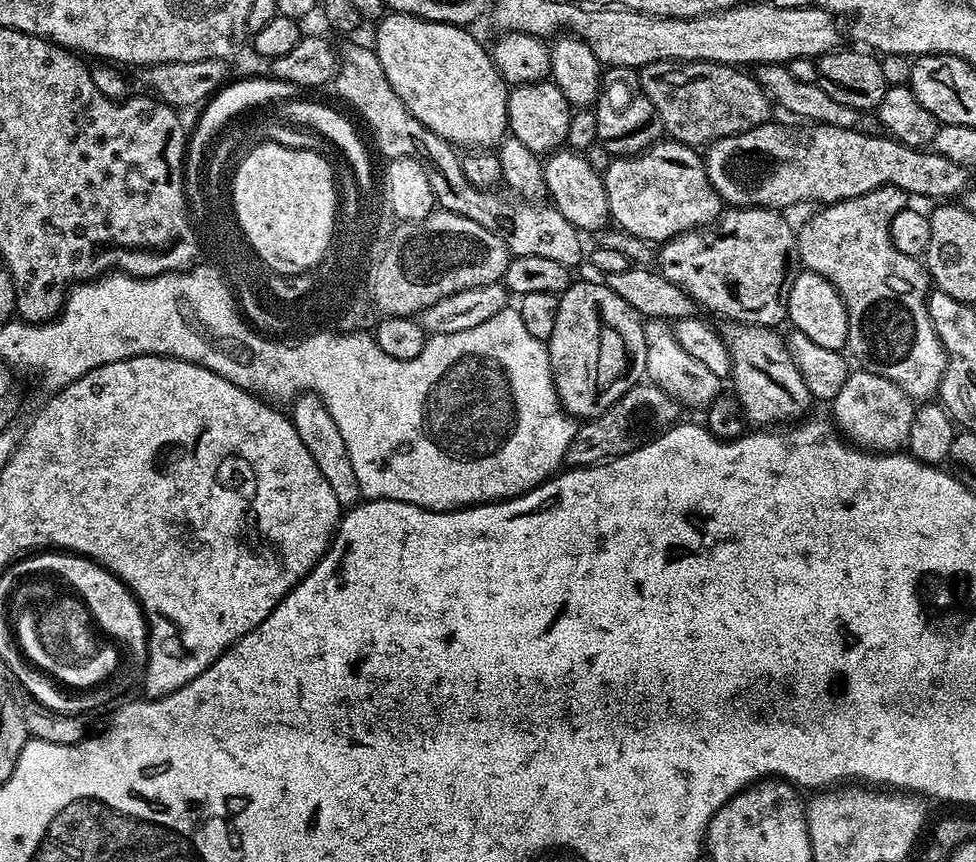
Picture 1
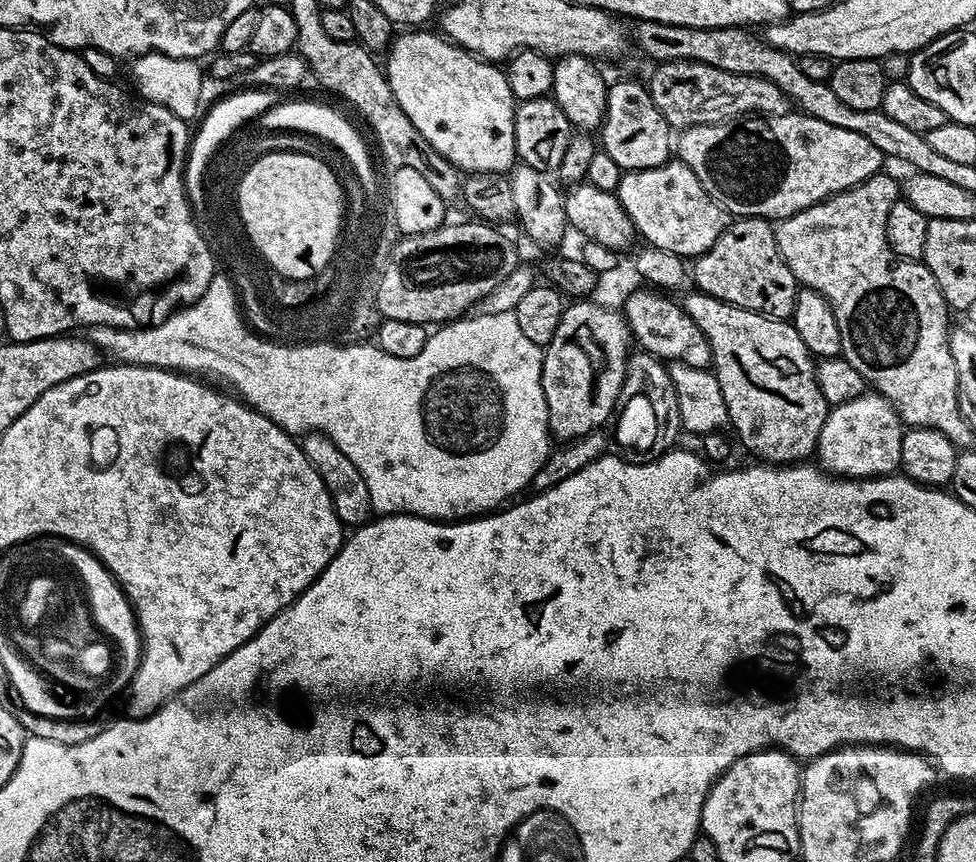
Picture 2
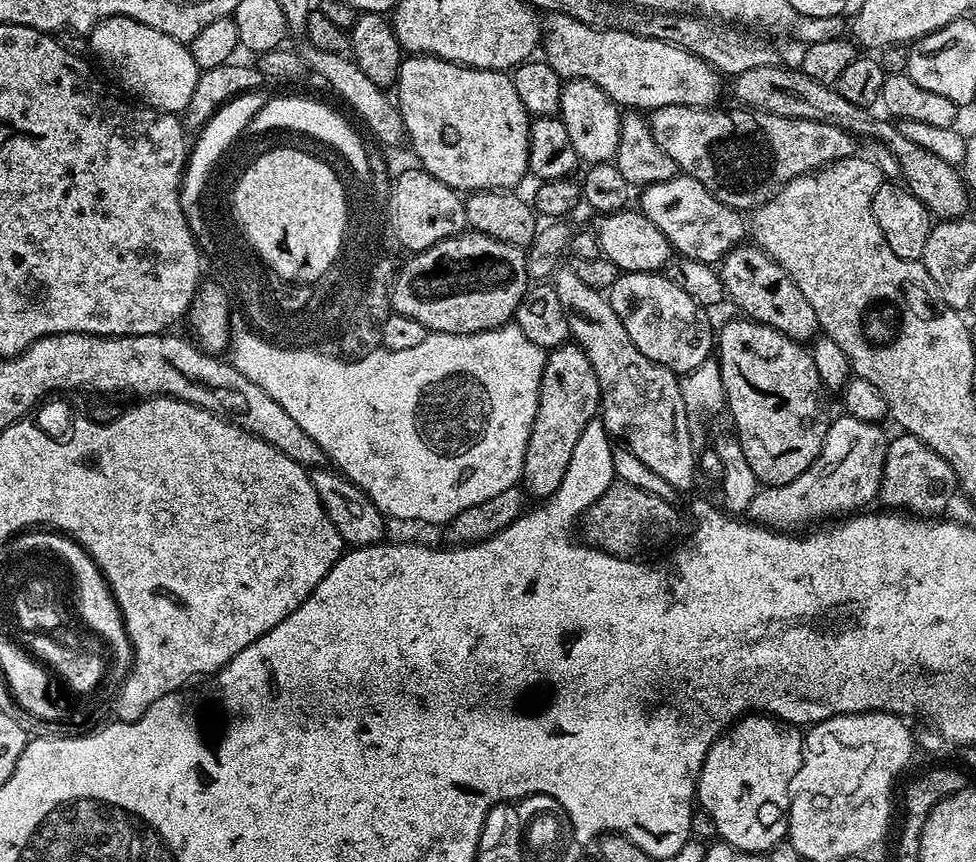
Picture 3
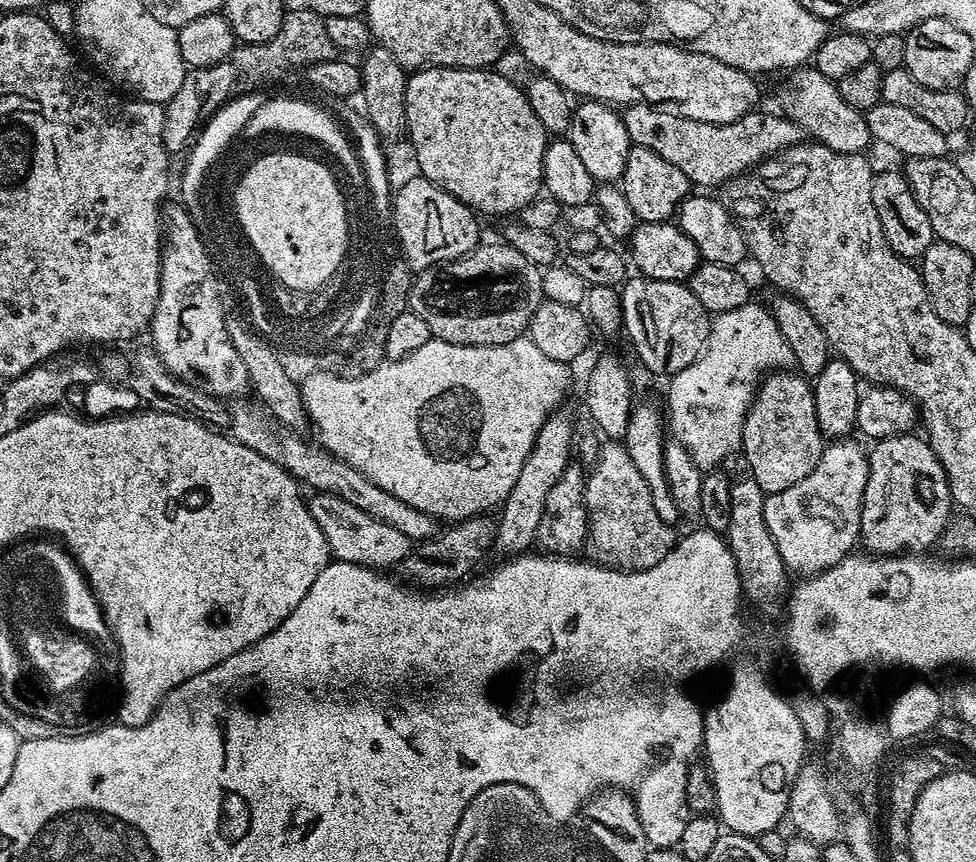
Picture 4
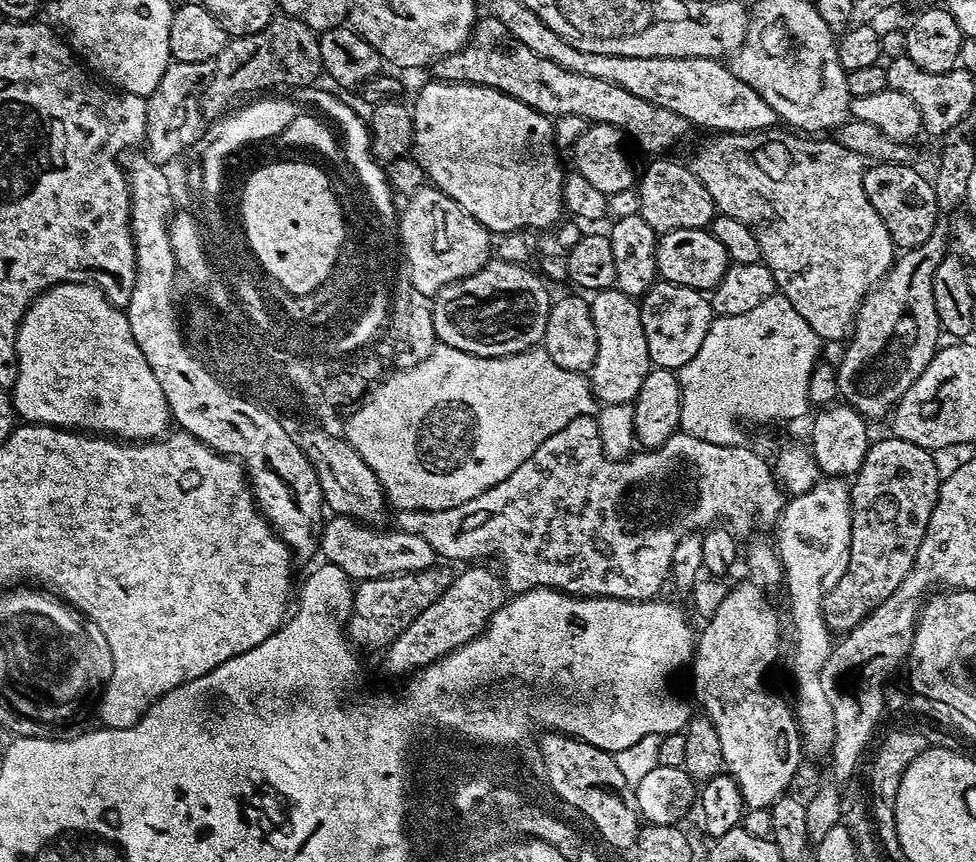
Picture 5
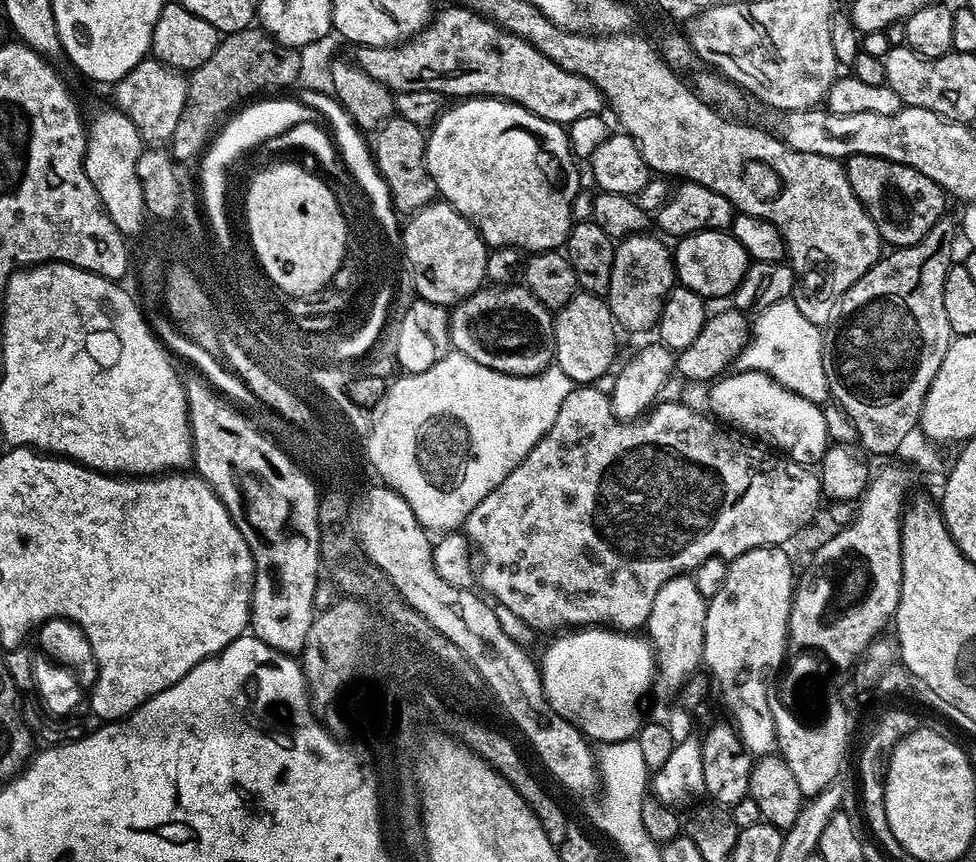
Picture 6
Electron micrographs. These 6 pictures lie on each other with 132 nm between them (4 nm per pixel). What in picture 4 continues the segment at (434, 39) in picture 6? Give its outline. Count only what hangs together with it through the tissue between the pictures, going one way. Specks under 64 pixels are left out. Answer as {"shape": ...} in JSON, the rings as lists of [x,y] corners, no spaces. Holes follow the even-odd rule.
{"shape":[[[629,104],[622,115],[633,144],[646,146],[646,150],[654,150],[666,162],[678,166],[693,186],[701,184],[704,187],[701,189],[712,190],[715,184],[723,186],[736,176],[751,172],[777,152],[801,143],[802,129],[794,121],[783,114],[775,116],[772,112],[760,111],[750,111],[729,124],[698,122],[681,116],[679,111],[654,104]]]}

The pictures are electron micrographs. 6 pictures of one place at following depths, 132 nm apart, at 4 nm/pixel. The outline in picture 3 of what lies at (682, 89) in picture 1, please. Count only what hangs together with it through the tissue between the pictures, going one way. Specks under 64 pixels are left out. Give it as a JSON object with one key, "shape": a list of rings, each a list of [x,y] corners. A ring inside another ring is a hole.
{"shape":[[[779,63],[766,66],[754,66],[754,70],[746,70],[731,81],[732,92],[741,100],[743,107],[757,112],[769,112],[785,116],[791,120],[813,120],[830,126],[838,126],[843,132],[851,132],[864,136],[873,136],[874,141],[882,144],[892,140],[892,136],[900,130],[891,119],[879,120],[867,108],[854,106],[854,102],[846,102],[835,87],[814,82],[804,72],[792,68],[780,68]]]}

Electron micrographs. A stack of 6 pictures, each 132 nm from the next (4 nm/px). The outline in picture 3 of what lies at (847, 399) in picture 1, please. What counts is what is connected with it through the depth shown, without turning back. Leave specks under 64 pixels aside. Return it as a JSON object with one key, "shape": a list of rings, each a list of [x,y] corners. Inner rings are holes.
{"shape":[[[847,414],[841,417],[831,421],[817,460],[802,475],[786,485],[763,487],[755,496],[748,511],[755,523],[775,531],[794,532],[810,520],[846,516],[865,509],[868,502],[877,499],[888,436],[881,425],[862,422]]]}

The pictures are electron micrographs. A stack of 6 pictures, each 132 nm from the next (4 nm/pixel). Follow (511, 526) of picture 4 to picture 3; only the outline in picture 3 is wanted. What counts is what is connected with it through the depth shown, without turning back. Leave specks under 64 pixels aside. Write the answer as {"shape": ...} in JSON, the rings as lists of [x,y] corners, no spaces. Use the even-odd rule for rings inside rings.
{"shape":[[[569,342],[547,353],[540,383],[540,405],[524,459],[522,484],[529,497],[547,498],[558,490],[582,432],[592,420],[597,419],[600,400],[602,404],[598,374],[579,344]]]}

